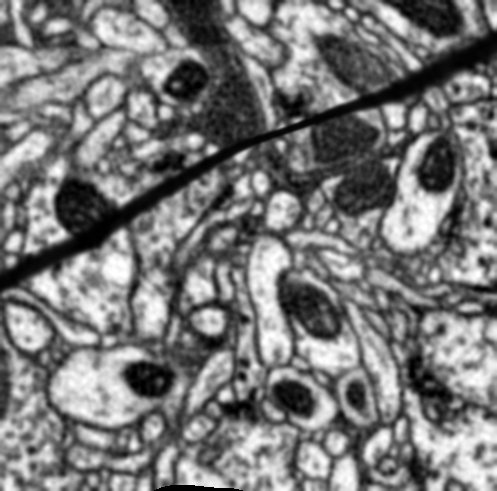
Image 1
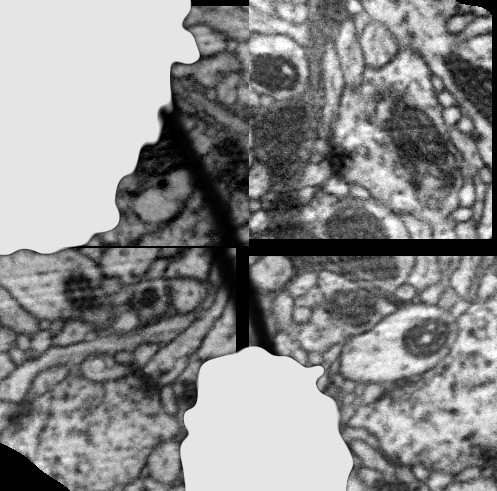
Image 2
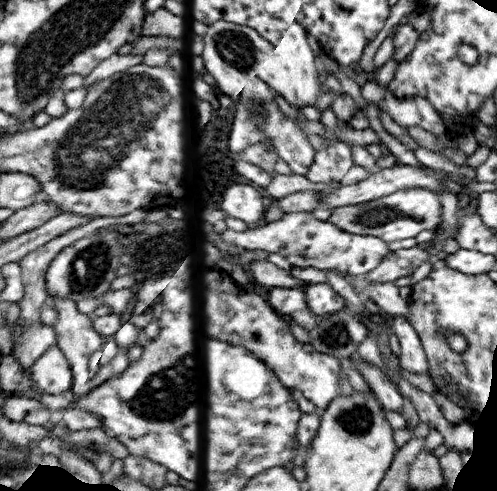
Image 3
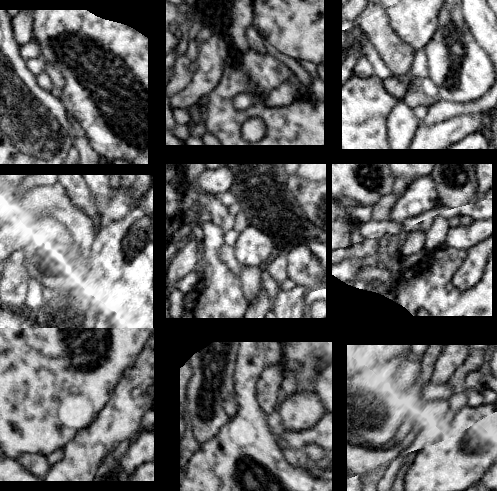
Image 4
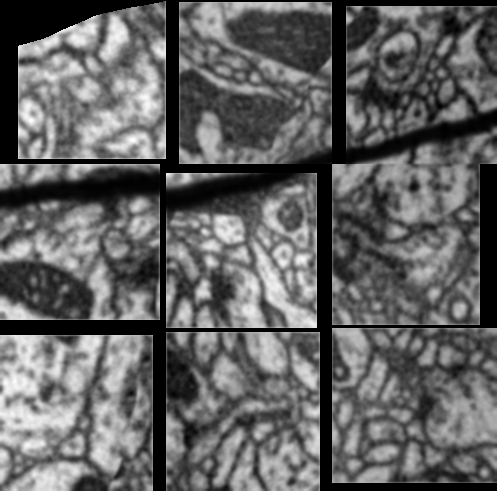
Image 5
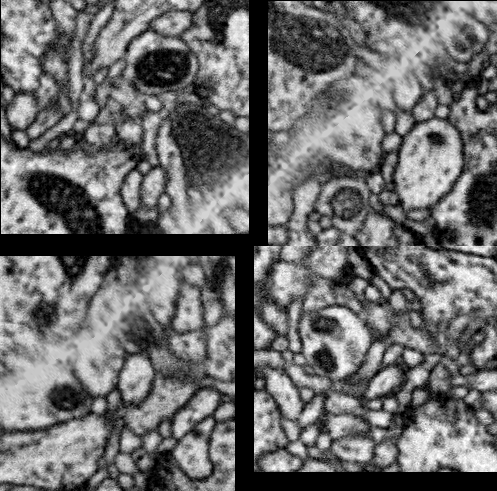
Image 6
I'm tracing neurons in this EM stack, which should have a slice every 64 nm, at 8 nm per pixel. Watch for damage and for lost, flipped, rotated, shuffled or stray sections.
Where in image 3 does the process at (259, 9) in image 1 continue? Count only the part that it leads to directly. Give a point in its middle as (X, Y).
(14, 191)

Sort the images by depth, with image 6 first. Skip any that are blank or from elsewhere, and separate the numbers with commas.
6, 5, 4, 3, 2, 1

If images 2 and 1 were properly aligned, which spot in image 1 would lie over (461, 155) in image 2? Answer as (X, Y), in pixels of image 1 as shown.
(388, 51)

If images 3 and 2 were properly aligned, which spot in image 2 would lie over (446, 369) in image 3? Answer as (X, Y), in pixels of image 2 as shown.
(77, 398)

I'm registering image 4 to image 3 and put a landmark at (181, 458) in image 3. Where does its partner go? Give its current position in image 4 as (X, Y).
(192, 485)

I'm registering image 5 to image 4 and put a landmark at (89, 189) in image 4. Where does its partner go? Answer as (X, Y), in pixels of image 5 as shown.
(102, 112)

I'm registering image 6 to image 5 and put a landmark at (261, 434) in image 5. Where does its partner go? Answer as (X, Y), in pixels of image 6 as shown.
(222, 412)

